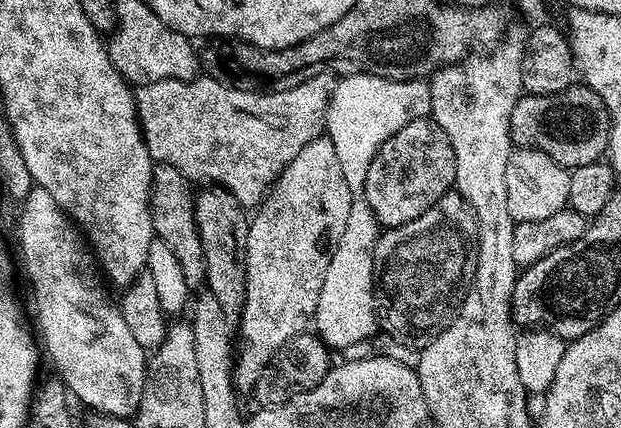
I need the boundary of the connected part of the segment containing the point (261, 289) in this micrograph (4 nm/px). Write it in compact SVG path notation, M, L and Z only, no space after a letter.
M323 136L313 138L304 144L304 148L300 148L300 152L296 152L294 159L278 175L268 196L263 197L253 211L254 219L251 222L249 219L244 234L246 299L242 316L236 322L236 357L232 362L234 384L239 391L253 391L278 349L311 325L324 272L330 263L331 249L344 232L344 224L348 224L351 200L344 172L340 172L340 160L336 160L336 148L332 148L330 138Z

